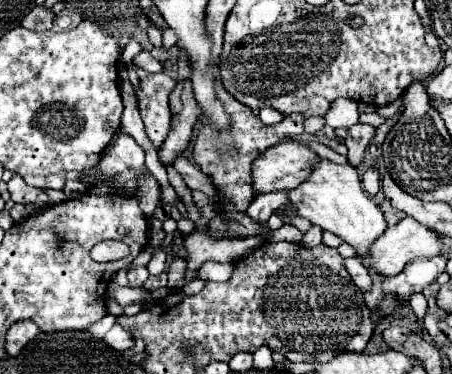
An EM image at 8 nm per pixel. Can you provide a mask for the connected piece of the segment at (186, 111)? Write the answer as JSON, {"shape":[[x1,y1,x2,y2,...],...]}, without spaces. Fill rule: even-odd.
{"shape":[[178,54,178,84,170,94,172,108,172,128,168,138,158,150,158,158,162,166,172,164,176,156,180,156,192,140,192,128,200,118,200,104,192,96,192,68,188,68,188,56]]}

